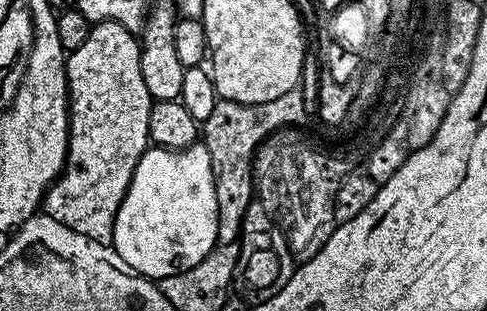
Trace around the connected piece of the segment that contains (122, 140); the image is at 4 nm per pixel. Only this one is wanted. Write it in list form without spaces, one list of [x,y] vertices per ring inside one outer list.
[[[111,21],[91,24],[88,39],[84,39],[80,47],[69,50],[66,58],[66,91],[70,109],[70,138],[66,144],[66,163],[53,185],[47,189],[40,206],[41,212],[46,212],[55,223],[48,217],[42,219],[40,215],[32,221],[32,251],[37,257],[42,257],[42,253],[50,253],[54,261],[70,264],[70,269],[112,267],[115,272],[125,270],[114,247],[114,220],[136,171],[136,163],[140,163],[150,145],[148,115],[152,98],[148,87],[144,87],[144,75],[140,71],[141,54],[139,38],[120,27],[120,23]]]

